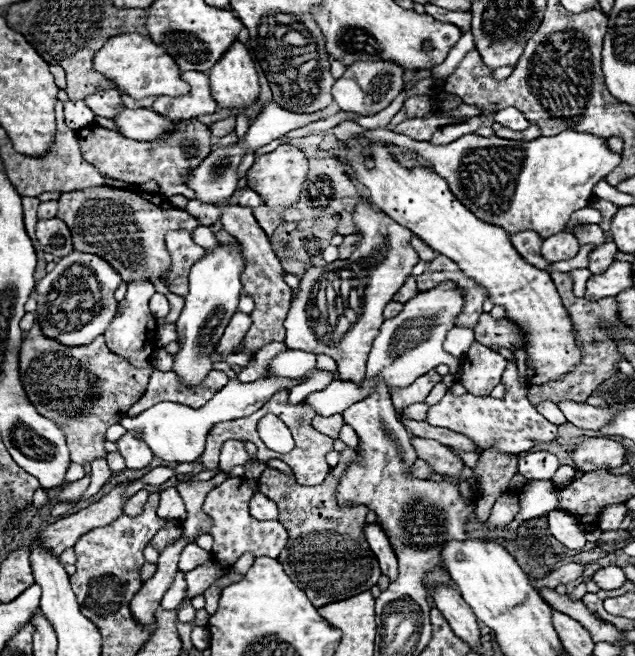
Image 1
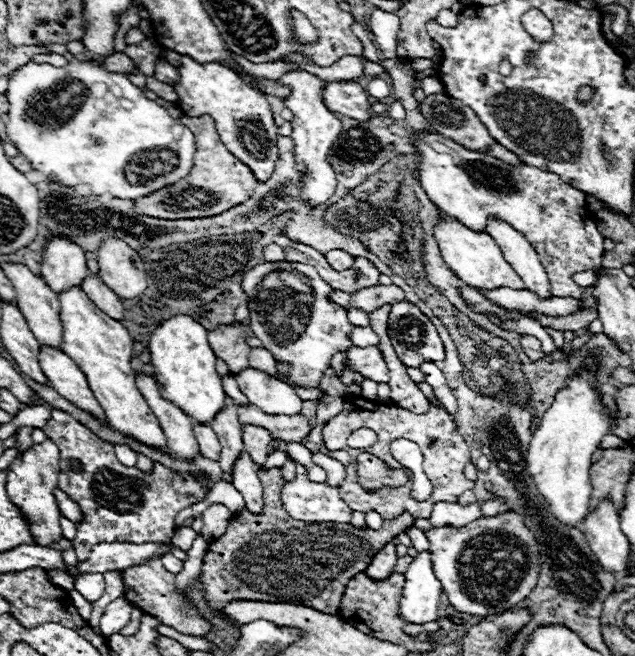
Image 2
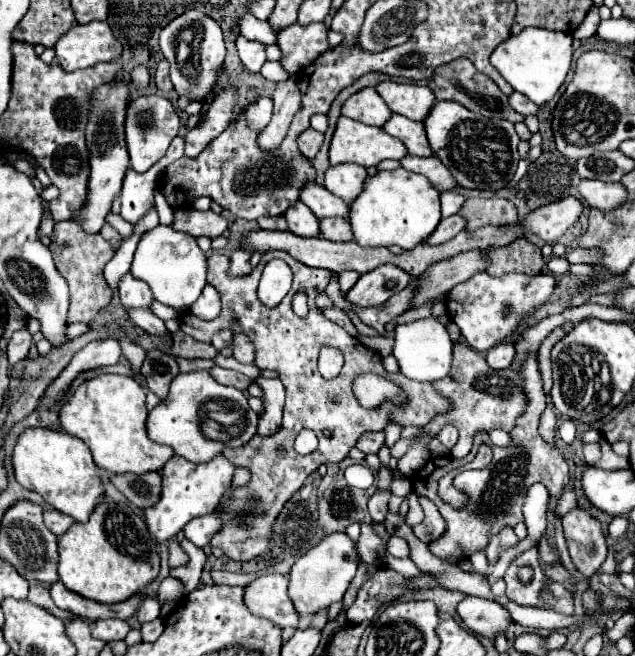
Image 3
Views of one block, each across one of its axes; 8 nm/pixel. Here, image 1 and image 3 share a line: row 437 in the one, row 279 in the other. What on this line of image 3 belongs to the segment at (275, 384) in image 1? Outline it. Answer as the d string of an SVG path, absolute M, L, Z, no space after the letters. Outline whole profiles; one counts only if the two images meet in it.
M158 226L140 238L130 272L136 278L144 278L160 304L188 310L206 286L206 256L194 236L176 232L170 226Z

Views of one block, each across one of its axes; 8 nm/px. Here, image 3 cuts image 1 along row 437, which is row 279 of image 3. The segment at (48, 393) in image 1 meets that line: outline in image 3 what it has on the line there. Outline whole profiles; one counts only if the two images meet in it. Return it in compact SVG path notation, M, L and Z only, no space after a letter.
M58 222L54 224L50 252L54 256L58 272L66 278L70 286L70 308L68 308L68 324L72 322L92 322L94 316L110 302L112 290L104 280L104 266L114 256L114 248L110 254L110 244L100 234L88 234L78 222Z

